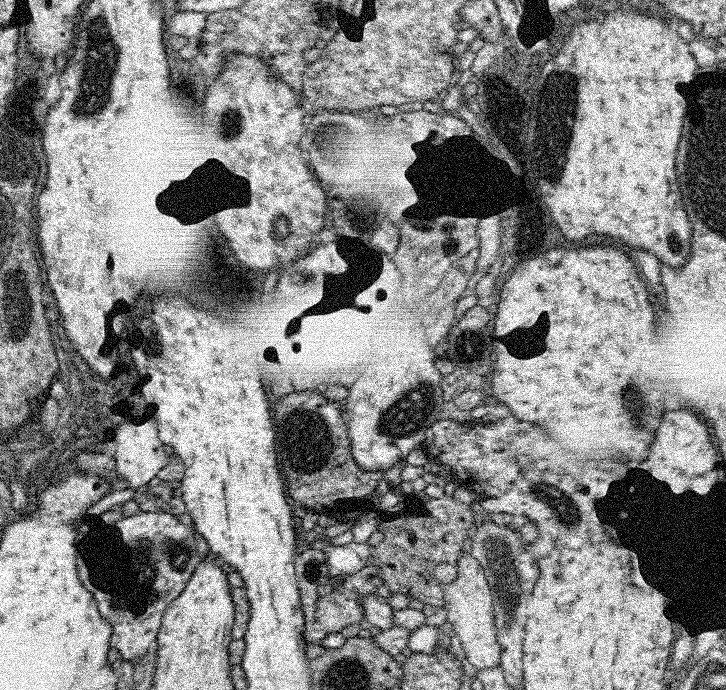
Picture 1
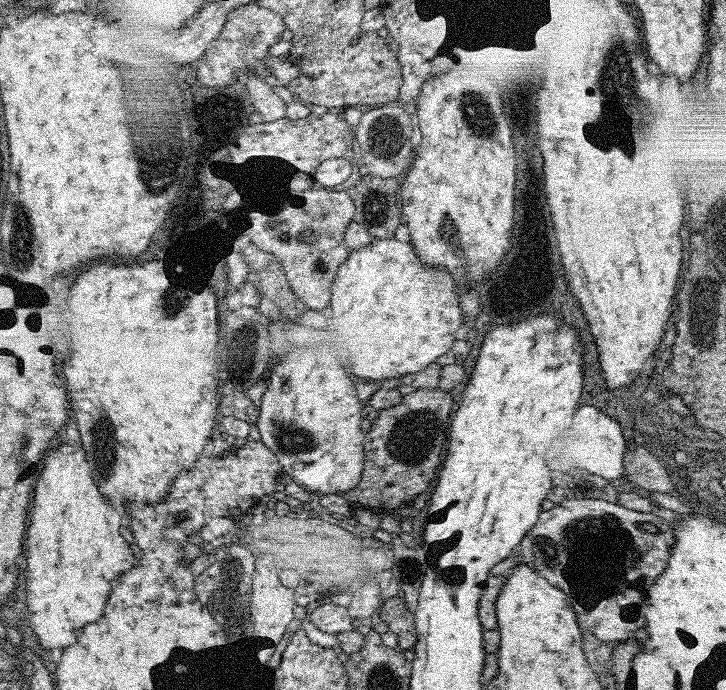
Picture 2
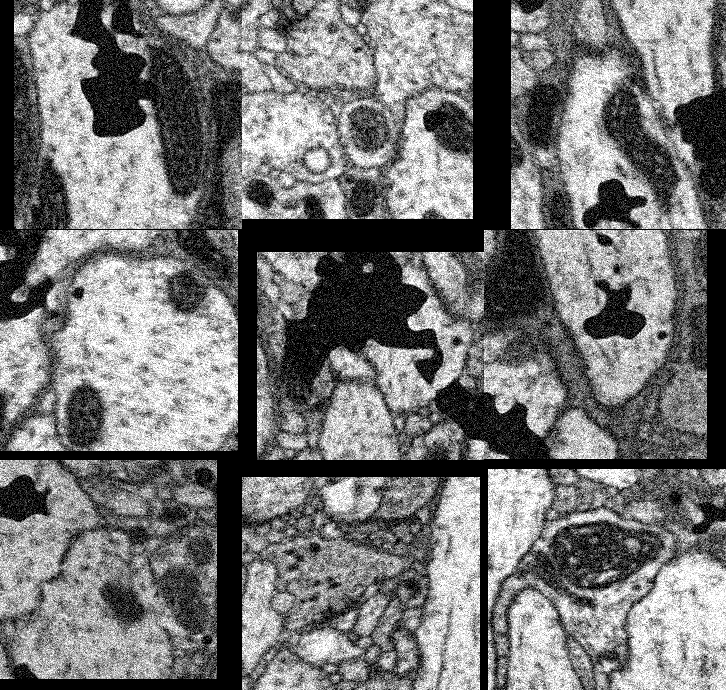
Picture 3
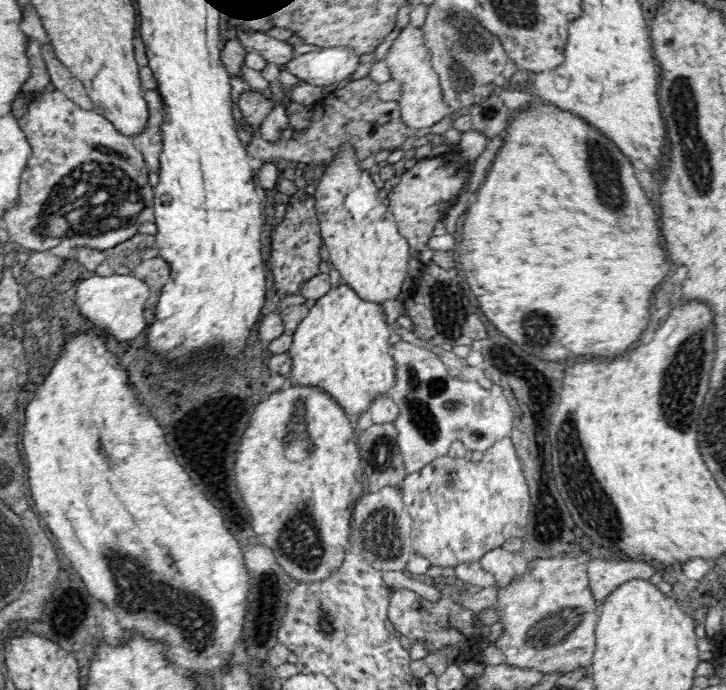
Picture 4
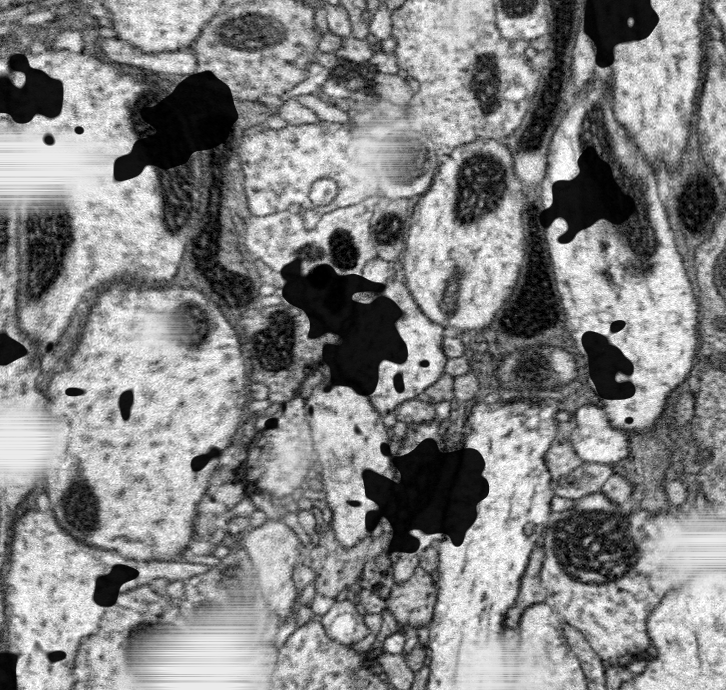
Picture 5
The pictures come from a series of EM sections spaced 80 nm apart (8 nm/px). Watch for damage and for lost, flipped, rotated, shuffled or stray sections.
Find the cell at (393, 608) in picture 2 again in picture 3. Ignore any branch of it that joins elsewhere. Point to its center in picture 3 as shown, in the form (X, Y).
(408, 656)

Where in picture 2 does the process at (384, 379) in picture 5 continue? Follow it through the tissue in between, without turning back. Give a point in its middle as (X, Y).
(402, 315)

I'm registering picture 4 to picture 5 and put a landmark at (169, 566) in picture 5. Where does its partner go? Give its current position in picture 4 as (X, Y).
(517, 87)

